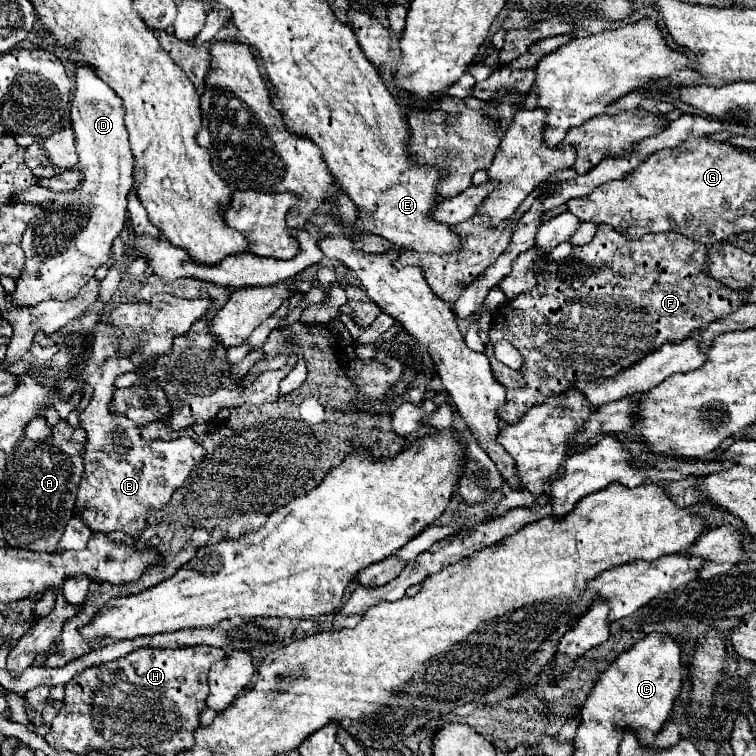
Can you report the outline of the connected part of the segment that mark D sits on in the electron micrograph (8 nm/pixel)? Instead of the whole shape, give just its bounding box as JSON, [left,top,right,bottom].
[10,65,134,309]

